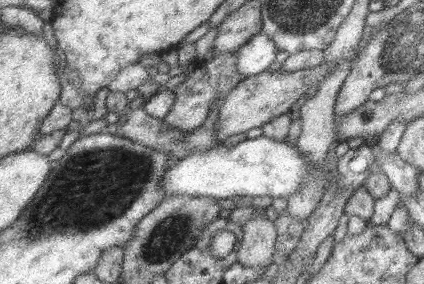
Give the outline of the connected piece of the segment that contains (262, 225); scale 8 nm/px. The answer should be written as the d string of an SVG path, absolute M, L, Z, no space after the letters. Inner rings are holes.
M266 206L260 207L243 231L245 237L241 242L238 261L250 268L262 268L273 263L279 232L271 211Z

